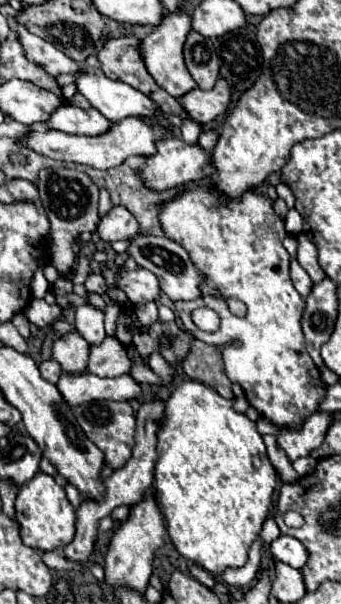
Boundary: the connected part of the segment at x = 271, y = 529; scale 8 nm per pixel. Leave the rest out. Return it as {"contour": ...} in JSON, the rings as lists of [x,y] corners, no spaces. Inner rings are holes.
{"contour":[[[274,515],[269,516],[263,524],[263,528],[260,532],[261,539],[267,544],[278,538],[281,532],[275,523]]]}

